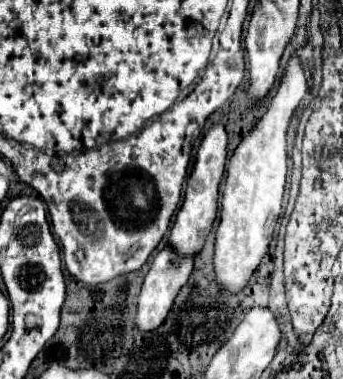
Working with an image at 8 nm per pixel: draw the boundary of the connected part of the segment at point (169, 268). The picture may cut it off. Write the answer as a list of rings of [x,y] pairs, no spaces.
[[[164,248],[156,254],[156,258],[154,258],[146,278],[144,278],[142,292],[138,296],[136,326],[138,326],[140,332],[150,332],[150,330],[156,330],[158,326],[164,324],[168,312],[172,310],[172,304],[174,304],[178,292],[188,282],[192,270],[194,270],[194,262],[190,262],[190,258],[178,258],[170,248]]]

